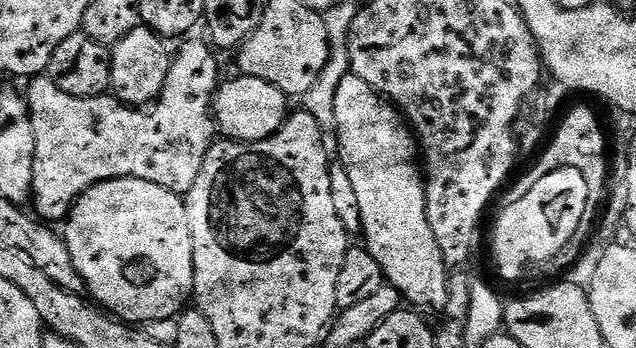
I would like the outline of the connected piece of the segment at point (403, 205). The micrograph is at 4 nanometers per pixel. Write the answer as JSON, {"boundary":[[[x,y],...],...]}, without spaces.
{"boundary":[[[349,74],[341,78],[341,86],[337,86],[335,128],[339,132],[338,159],[349,174],[349,182],[353,182],[357,206],[361,206],[361,236],[367,239],[364,240],[365,246],[373,258],[377,258],[384,281],[393,285],[412,309],[442,313],[449,302],[449,266],[444,262],[441,246],[437,246],[437,238],[433,238],[433,230],[429,226],[425,176],[417,163],[417,140],[403,113],[376,88],[369,86],[369,82]]]}

